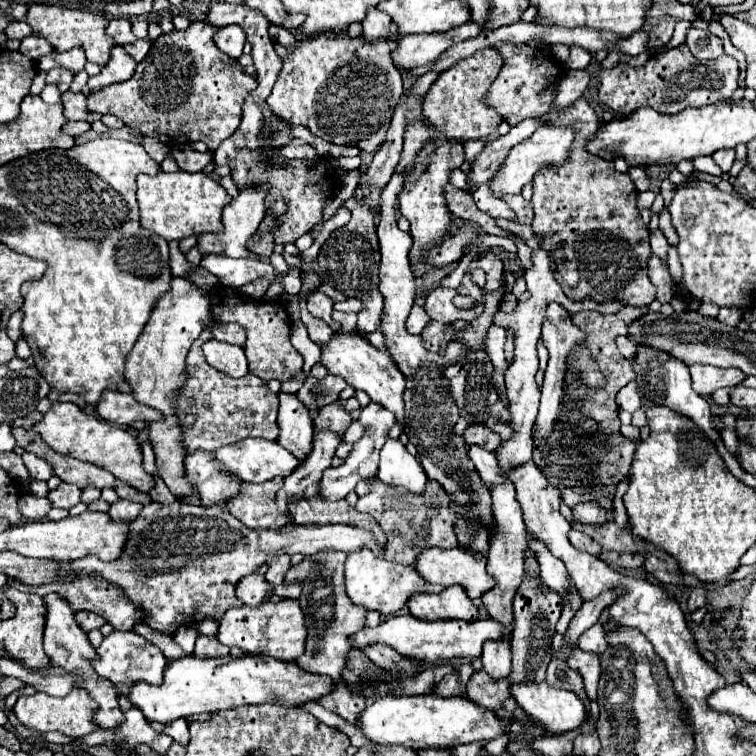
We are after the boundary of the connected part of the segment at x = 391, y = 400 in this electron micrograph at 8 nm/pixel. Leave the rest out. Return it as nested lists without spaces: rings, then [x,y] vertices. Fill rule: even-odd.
[[[340,331],[334,333],[334,339],[328,345],[322,345],[322,365],[328,369],[330,375],[342,377],[350,387],[362,389],[368,393],[372,403],[378,403],[380,407],[392,411],[396,415],[398,423],[404,423],[404,389],[406,389],[406,379],[402,377],[400,369],[392,359],[386,359],[382,351],[374,351],[370,343],[364,339],[358,339],[358,335],[342,335]]]

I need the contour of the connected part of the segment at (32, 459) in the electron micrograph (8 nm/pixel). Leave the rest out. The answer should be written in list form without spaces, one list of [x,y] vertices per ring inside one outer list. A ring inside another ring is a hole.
[[[22,453],[22,459],[24,459],[24,465],[28,467],[30,471],[30,477],[32,479],[42,479],[42,481],[48,481],[52,475],[54,475],[54,469],[48,461],[36,457],[34,453]]]

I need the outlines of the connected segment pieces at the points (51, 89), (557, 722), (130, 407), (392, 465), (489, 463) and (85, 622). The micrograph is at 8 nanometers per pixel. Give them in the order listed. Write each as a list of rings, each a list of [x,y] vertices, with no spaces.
[[[46,85],[44,91],[40,93],[40,97],[42,97],[46,103],[60,103],[60,101],[62,101],[62,93],[60,93],[58,87],[54,87],[54,85]]]
[[[538,683],[510,687],[510,693],[526,715],[530,715],[548,735],[568,733],[586,721],[586,707],[572,691]]]
[[[104,391],[96,411],[102,419],[114,425],[130,425],[134,421],[162,421],[164,415],[148,405],[138,403],[132,395],[118,393],[118,391]]]
[[[388,439],[380,449],[378,479],[388,487],[402,487],[412,495],[422,495],[428,481],[422,465],[398,439]]]
[[[468,445],[468,457],[474,463],[478,475],[482,477],[482,481],[486,485],[498,483],[498,479],[502,479],[500,471],[498,471],[498,461],[494,459],[492,451],[488,451],[484,447],[478,447],[478,445]]]
[[[78,611],[78,613],[76,613],[76,617],[78,617],[78,625],[80,625],[84,631],[100,629],[100,627],[106,623],[100,615],[90,613],[90,611]]]

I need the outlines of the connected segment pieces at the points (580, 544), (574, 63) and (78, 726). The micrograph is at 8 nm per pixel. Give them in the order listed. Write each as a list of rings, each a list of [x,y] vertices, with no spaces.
[[[572,529],[570,535],[568,535],[568,539],[580,551],[588,551],[590,555],[600,555],[602,553],[602,547],[590,535],[586,535],[586,533],[578,531],[578,529]]]
[[[578,47],[570,49],[570,57],[568,57],[568,65],[572,69],[586,69],[590,63],[590,53],[588,51],[578,51]]]
[[[78,689],[78,691],[72,691],[70,695],[66,697],[52,697],[52,695],[46,695],[46,693],[34,693],[34,695],[22,695],[18,697],[16,701],[16,707],[14,707],[14,713],[16,717],[20,719],[22,725],[34,729],[34,731],[60,731],[68,737],[82,737],[86,733],[92,733],[96,731],[96,723],[92,721],[92,717],[96,715],[98,711],[98,703],[94,699],[90,699],[90,693],[86,689]]]

